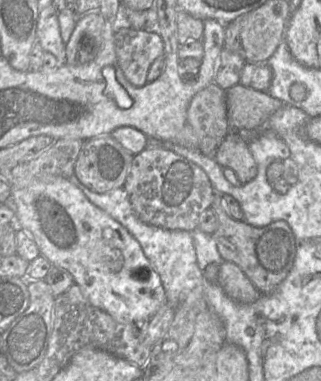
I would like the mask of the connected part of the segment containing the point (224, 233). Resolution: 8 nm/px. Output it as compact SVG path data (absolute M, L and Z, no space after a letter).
M216 194L210 209L217 217L218 226L212 235L224 261L236 264L253 283L261 295L272 293L293 267L296 241L292 229L285 221L272 222L265 227L254 227L243 220L231 218L224 209L223 194Z

